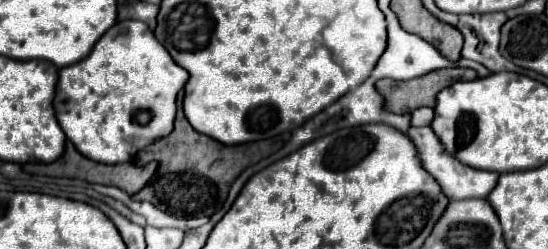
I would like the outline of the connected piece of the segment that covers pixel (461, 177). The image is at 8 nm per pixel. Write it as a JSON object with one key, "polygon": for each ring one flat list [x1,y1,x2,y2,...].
{"polygon":[[411,127,405,131,409,135,409,139,413,141,413,145,417,147,417,157,423,165,423,169,437,179,437,183,441,185,441,191,445,193,445,197,449,199,469,199,469,197,487,197,493,189,493,185,497,183,499,173,493,171,481,171,481,169,473,169,469,165,463,165,461,161,457,161,455,157,451,157,441,141,435,137,435,133,429,127]]}

